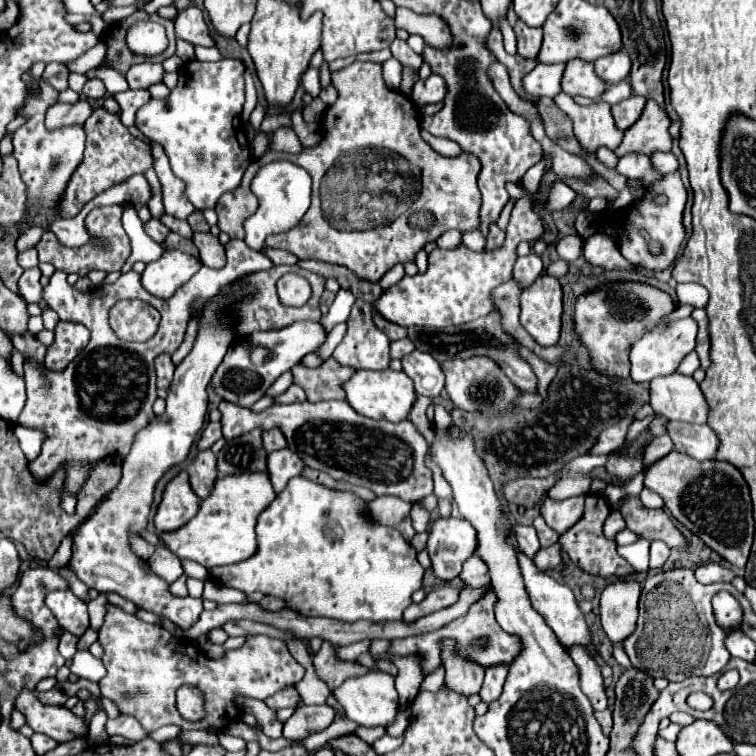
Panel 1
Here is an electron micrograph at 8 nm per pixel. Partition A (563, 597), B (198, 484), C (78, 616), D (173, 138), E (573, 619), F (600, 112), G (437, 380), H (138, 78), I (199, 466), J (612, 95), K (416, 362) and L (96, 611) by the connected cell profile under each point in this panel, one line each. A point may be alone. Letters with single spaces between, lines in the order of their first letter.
A E
B I
C
D
F
G K
H
J
L

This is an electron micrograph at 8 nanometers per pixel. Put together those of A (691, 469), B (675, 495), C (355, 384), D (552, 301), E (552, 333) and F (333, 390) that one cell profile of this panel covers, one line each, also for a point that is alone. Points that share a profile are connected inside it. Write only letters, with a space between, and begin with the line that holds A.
A B
C
D E
F

